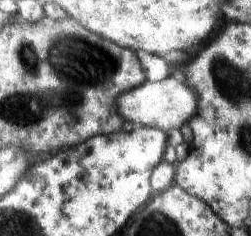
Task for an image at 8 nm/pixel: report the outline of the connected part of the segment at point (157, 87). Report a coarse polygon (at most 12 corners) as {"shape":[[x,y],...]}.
{"shape":[[180,68],[117,97],[133,129],[180,129],[196,111]]}

